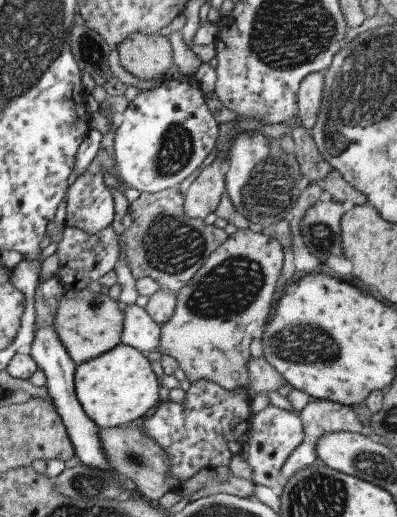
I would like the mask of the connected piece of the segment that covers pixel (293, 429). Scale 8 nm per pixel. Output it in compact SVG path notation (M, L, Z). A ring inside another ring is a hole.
M267 404L263 410L252 416L249 434L249 439L244 440L243 456L253 474L251 482L254 485L273 487L285 459L303 440L304 432L299 413Z

